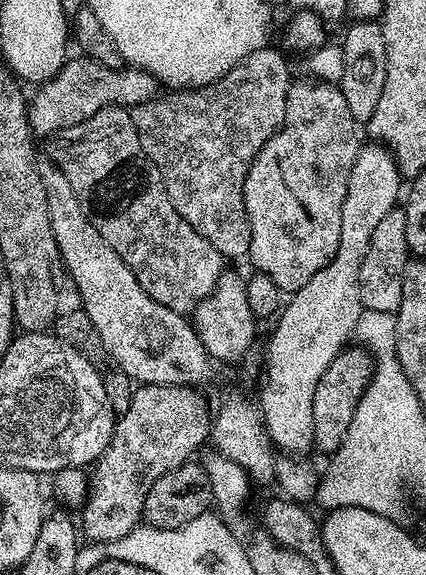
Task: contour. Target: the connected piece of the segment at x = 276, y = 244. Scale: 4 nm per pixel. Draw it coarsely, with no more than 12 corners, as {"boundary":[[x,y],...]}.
{"boundary":[[290,83],[247,170],[248,259],[292,294],[335,254],[358,121]]}

